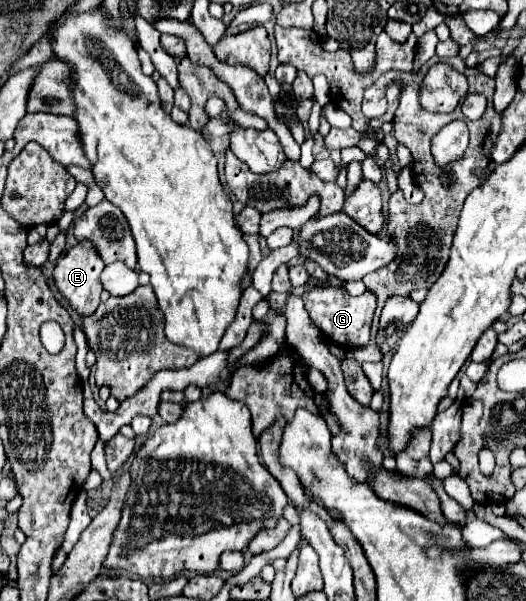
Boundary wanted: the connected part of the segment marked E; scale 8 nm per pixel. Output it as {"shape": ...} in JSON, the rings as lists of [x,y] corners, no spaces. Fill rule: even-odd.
{"shape":[[[82,242],[82,246],[76,244],[56,262],[52,274],[54,284],[70,308],[80,316],[94,314],[100,304],[102,286],[98,286],[98,274],[102,270],[104,262],[90,242]]]}

